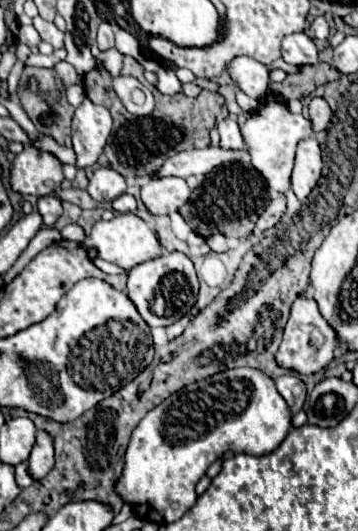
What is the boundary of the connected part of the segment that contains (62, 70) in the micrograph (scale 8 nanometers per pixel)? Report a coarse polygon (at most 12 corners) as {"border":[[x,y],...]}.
{"border":[[61,60],[53,70],[65,86],[81,84],[81,76]]}

